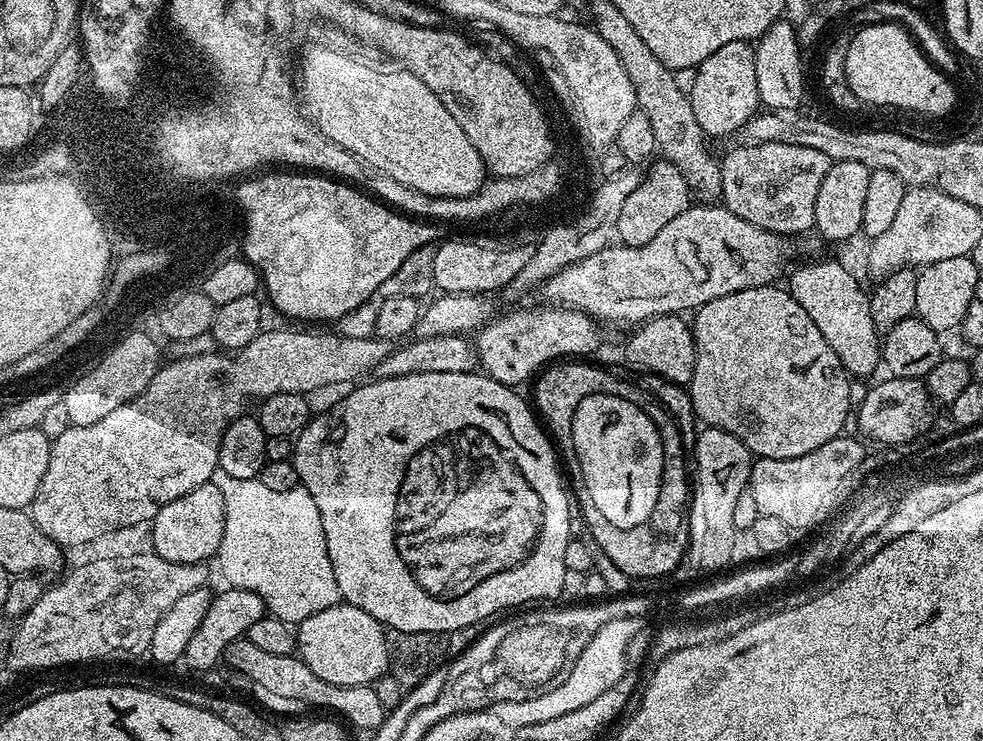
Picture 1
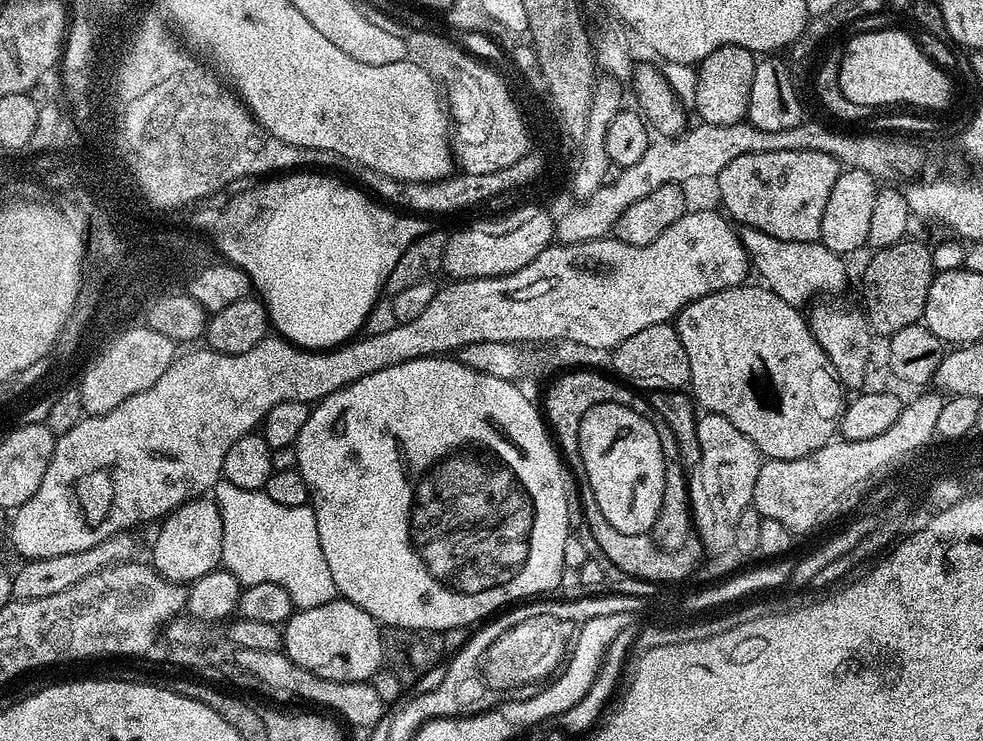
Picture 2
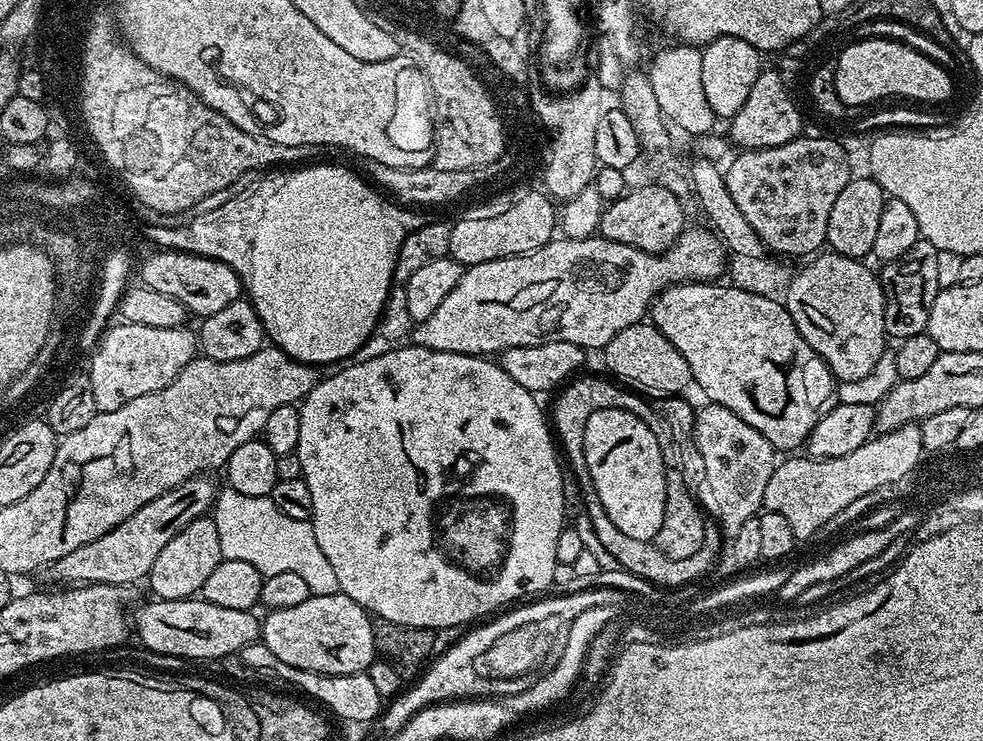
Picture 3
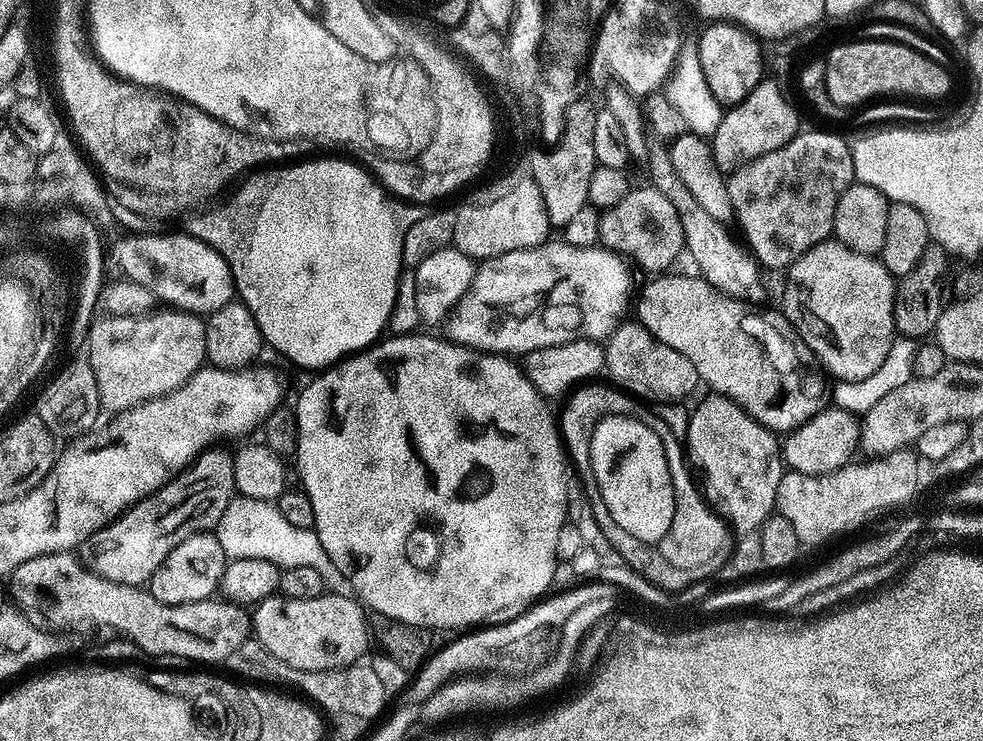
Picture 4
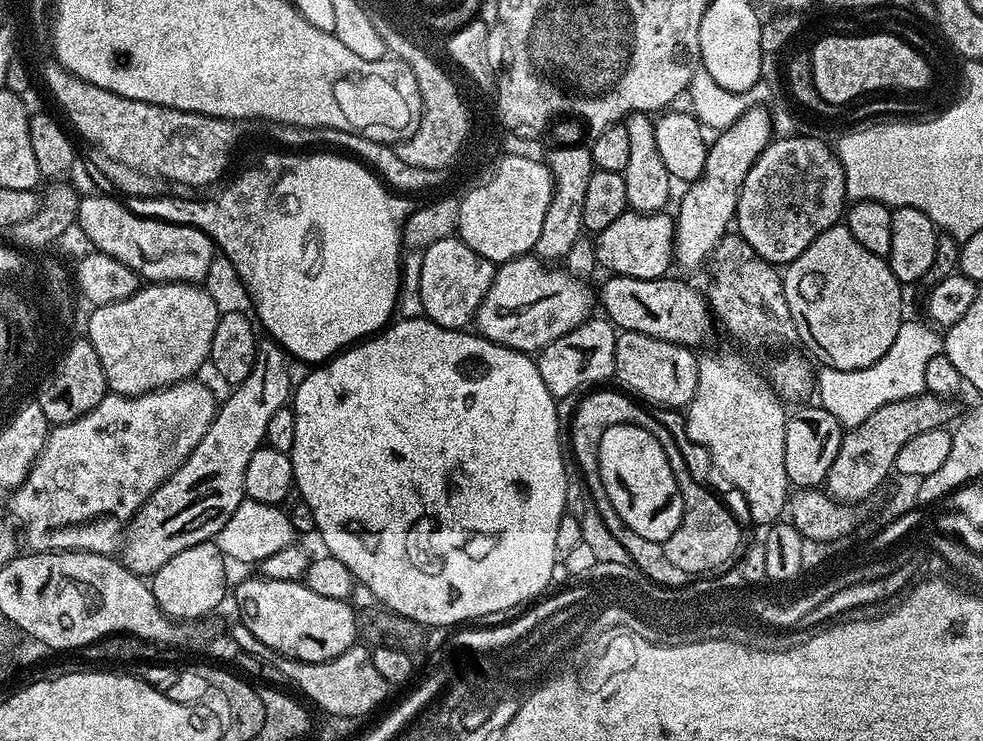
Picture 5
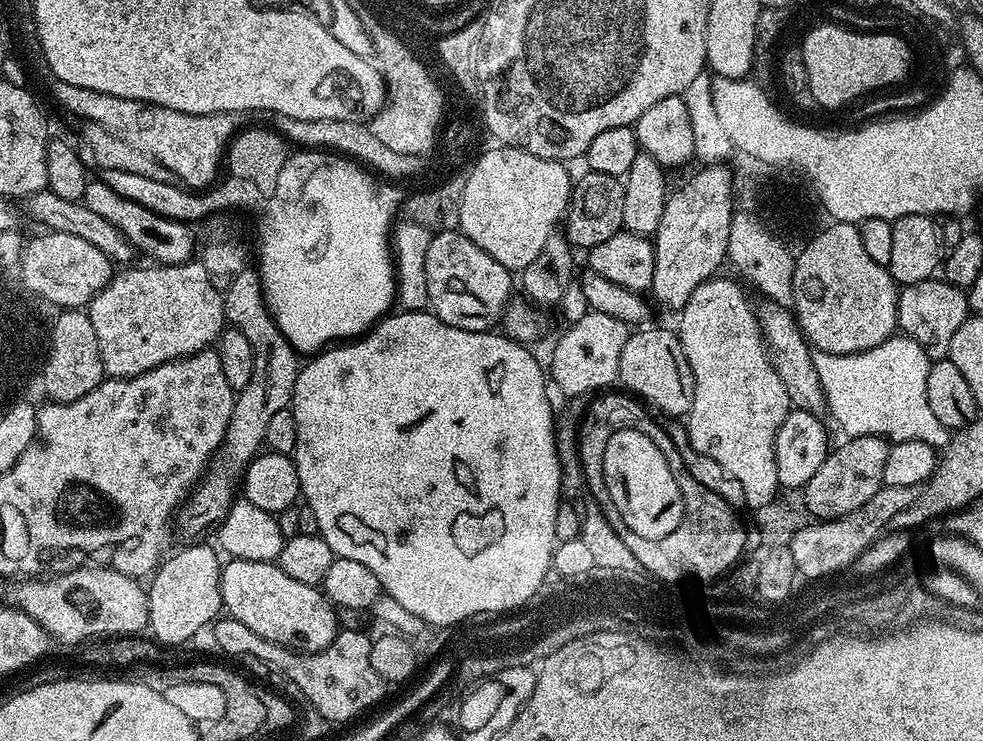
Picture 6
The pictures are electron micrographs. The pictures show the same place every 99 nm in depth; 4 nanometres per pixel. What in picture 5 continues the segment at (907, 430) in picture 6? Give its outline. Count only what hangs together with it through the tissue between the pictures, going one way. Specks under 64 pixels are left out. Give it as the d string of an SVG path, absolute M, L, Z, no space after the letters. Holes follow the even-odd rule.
M905 319L890 350L886 350L886 354L882 354L874 366L866 366L862 370L821 367L814 376L814 392L820 395L819 407L834 414L841 426L850 429L856 428L871 412L884 404L921 395L925 391L926 362L942 352L941 333L931 323L921 320Z

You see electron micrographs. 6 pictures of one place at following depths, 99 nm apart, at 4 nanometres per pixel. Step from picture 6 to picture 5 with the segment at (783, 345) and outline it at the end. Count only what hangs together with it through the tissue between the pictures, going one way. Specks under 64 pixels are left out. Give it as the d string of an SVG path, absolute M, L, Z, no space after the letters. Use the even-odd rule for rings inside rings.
M726 234L720 239L708 258L707 272L712 279L712 285L706 288L709 309L734 337L756 348L776 348L796 340L781 273L766 263L739 234Z

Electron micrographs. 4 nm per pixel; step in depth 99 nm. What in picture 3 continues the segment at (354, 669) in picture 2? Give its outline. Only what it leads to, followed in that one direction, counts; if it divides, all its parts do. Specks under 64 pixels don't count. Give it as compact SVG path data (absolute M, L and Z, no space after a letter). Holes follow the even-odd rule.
M313 595L299 606L274 608L267 615L262 620L262 642L286 666L327 676L345 676L367 672L377 659L373 617L349 596Z

